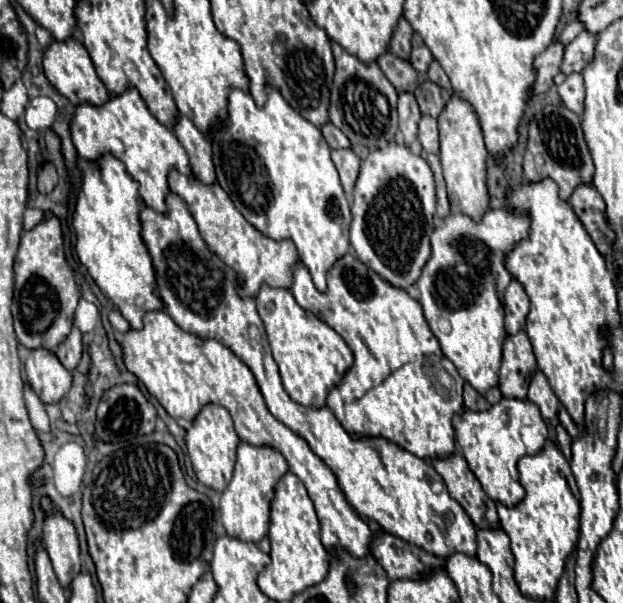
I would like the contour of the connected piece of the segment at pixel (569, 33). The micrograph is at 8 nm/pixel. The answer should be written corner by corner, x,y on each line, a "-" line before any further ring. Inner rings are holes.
573,20
573,22
569,22
567,26
565,26
565,30
557,36
557,42
561,42
561,44
569,44
569,42
573,42
575,38
577,38
577,34
583,30
583,24
579,24
577,20

